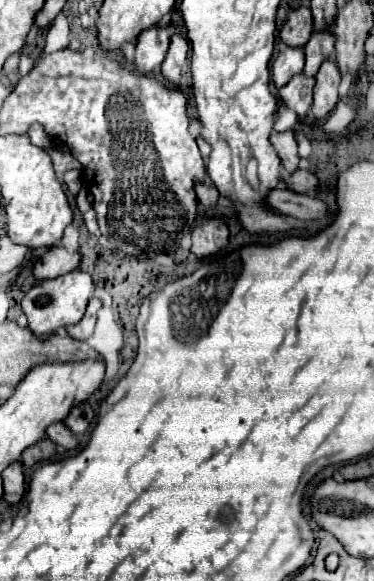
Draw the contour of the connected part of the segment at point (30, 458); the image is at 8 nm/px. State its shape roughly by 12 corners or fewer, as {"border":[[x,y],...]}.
{"border":[[48,438],[22,452],[22,464],[34,464],[52,458],[56,444]]}

